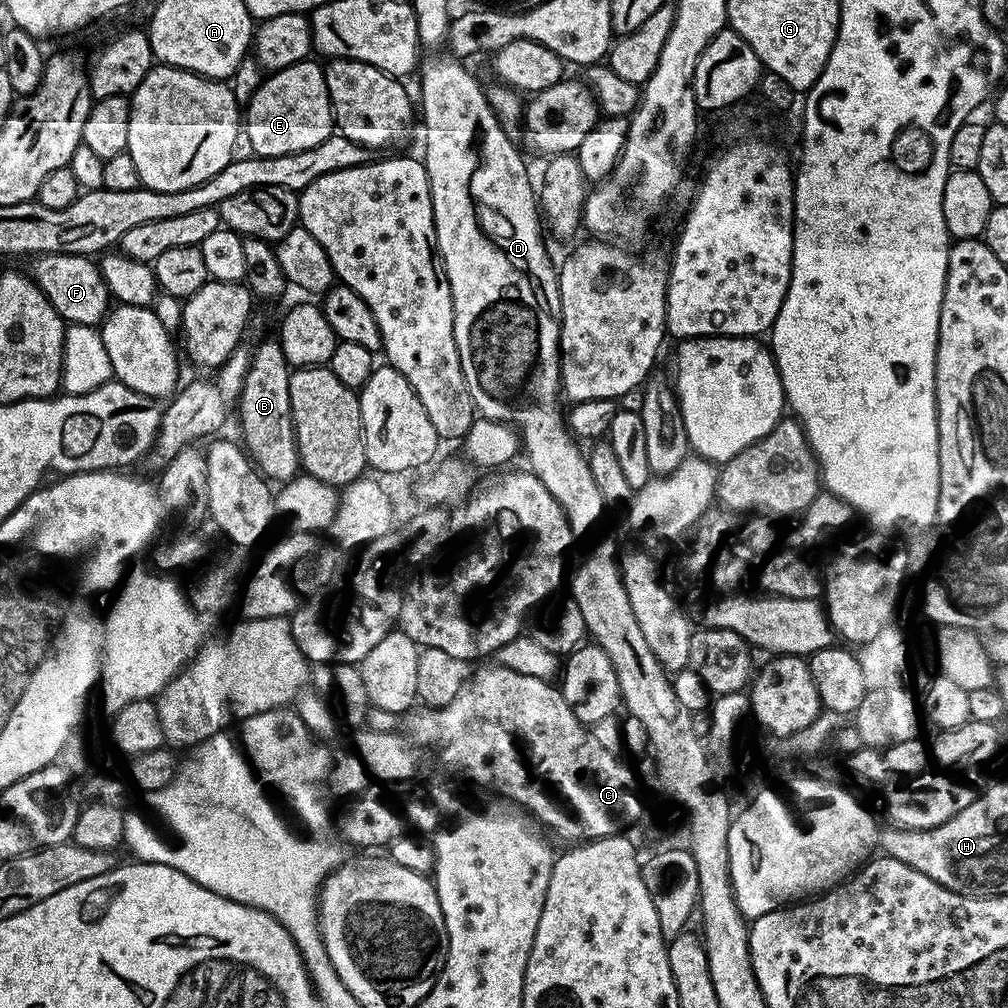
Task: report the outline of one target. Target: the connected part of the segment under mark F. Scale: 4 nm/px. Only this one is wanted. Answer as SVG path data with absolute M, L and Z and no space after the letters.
M45 252L37 255L30 269L30 275L46 294L50 306L58 310L58 314L68 324L103 324L104 317L110 311L110 295L100 265L91 256L78 254L50 254Z

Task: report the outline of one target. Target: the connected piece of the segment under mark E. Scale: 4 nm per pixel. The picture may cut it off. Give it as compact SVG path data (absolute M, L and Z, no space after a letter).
M309 58L307 60L300 60L294 66L286 66L282 70L278 70L277 72L271 73L267 78L264 78L260 84L260 88L257 89L256 93L253 94L252 100L246 105L246 140L248 136L248 144L253 153L257 156L281 156L282 154L294 154L298 150L310 150L310 146L318 146L318 142L322 142L326 139L326 137L333 135L334 132L334 117L332 115L332 103L330 102L330 98L328 97L328 91L326 90L326 78L324 77L324 69L318 63L317 65L314 62L315 59Z

